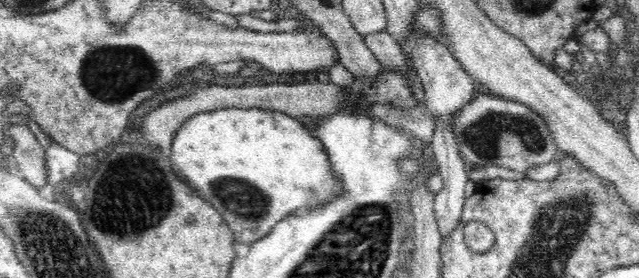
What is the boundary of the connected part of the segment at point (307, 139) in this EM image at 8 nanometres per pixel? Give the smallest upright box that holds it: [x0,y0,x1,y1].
[168,107,342,245]

